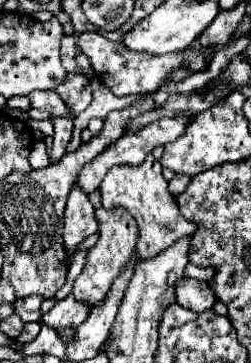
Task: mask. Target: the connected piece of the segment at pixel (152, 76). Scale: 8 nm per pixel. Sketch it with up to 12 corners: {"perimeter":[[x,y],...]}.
{"perimeter":[[99,33],[77,39],[113,95],[153,93],[179,67],[207,69],[205,49],[149,55]]}

